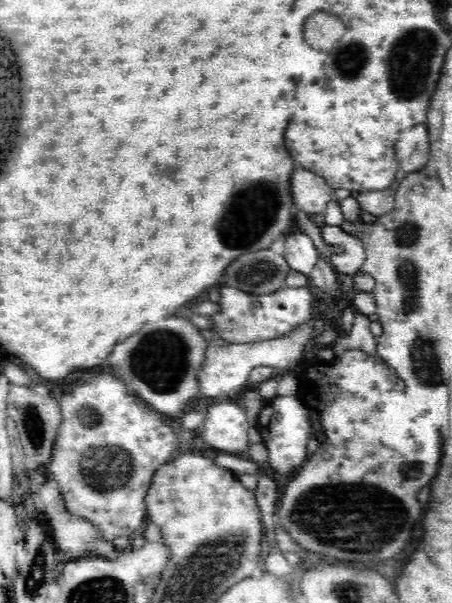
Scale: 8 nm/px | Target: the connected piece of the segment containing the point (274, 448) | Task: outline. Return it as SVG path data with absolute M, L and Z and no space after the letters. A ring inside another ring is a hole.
M275 396L260 406L255 426L261 434L262 442L267 447L269 465L281 474L287 475L289 472L295 472L301 464L308 460L307 442L309 442L310 423L304 411L296 401L288 396L284 396L283 399Z

